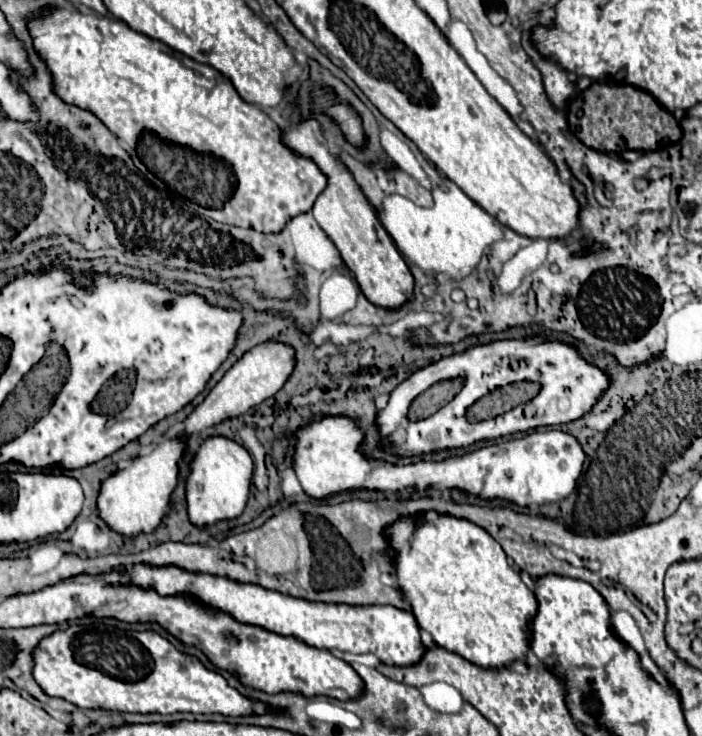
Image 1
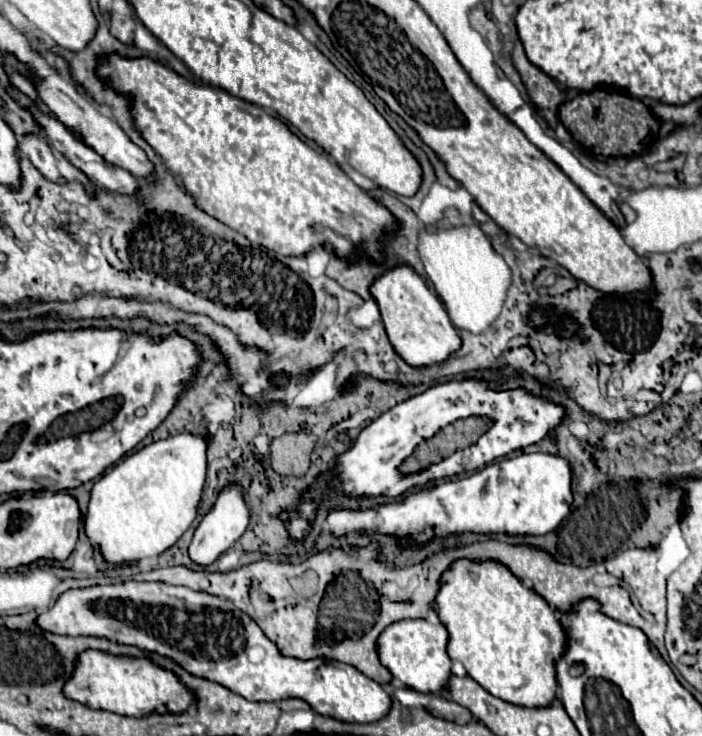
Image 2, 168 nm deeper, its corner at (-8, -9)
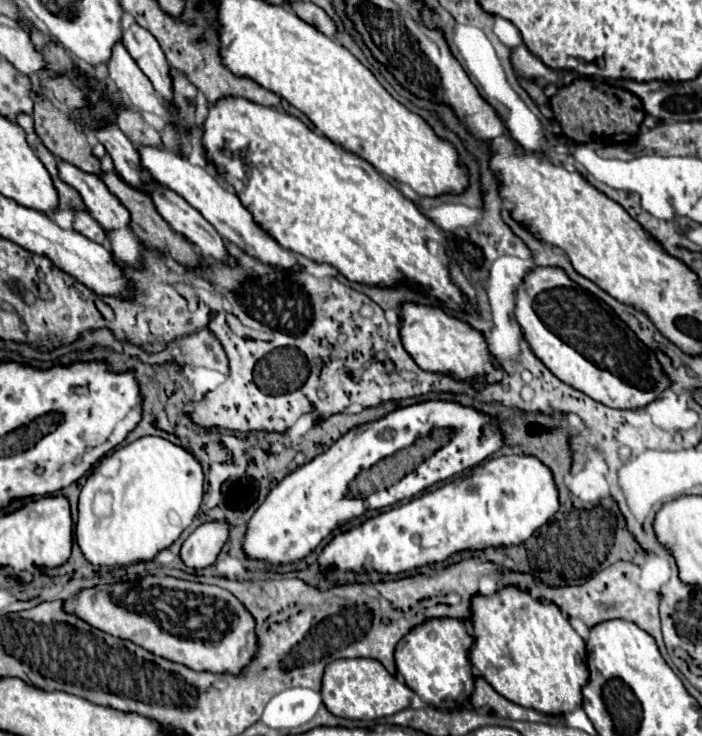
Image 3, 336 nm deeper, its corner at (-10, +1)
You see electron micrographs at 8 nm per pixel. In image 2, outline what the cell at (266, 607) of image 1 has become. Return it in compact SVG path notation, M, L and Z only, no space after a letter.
M398 620L384 628L384 632L376 640L376 650L382 666L386 666L394 678L398 678L404 686L410 686L416 692L438 692L446 686L446 678L450 676L452 660L446 654L448 634L442 624L432 624L428 620Z

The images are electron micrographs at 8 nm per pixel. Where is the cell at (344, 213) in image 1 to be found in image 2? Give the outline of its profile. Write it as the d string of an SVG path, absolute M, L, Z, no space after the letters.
M396 264L394 268L380 274L370 286L370 294L380 308L382 322L394 350L410 366L430 366L436 362L444 362L454 350L458 350L458 330L452 326L440 298L408 264Z

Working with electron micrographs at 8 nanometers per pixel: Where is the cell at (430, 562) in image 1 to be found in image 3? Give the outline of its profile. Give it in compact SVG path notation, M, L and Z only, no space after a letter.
M502 588L490 596L476 596L472 600L472 634L476 638L470 650L470 662L482 672L482 678L504 698L524 708L548 716L564 716L582 706L582 688L588 684L590 670L586 664L586 644L562 616L554 604L534 600L528 592L518 588Z

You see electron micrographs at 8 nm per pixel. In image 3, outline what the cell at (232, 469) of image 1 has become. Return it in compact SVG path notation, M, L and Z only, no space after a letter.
M202 524L182 544L180 560L192 570L202 570L214 564L224 540L228 540L228 524Z

